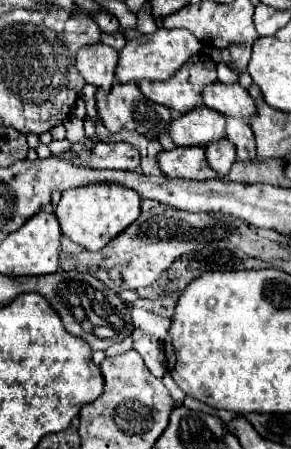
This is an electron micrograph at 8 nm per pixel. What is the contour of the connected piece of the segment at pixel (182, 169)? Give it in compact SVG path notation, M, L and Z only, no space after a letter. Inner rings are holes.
M202 146L174 148L172 152L160 152L158 164L164 176L168 178L186 178L186 180L210 180L216 178L216 172L206 164L206 150Z

